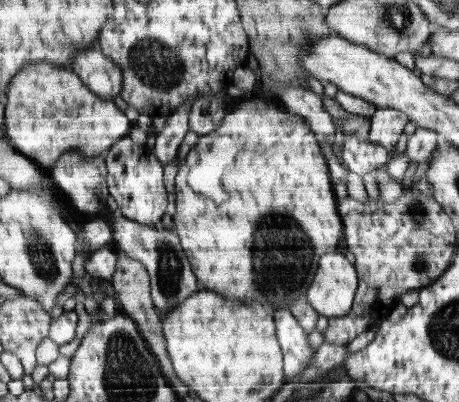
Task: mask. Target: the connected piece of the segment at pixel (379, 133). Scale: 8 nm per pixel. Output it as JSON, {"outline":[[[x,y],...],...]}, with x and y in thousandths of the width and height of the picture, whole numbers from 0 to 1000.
{"outline":[[[819,269],[817,281],[808,289],[802,353],[832,361],[845,381],[854,378],[889,301],[889,286],[874,274]]]}

